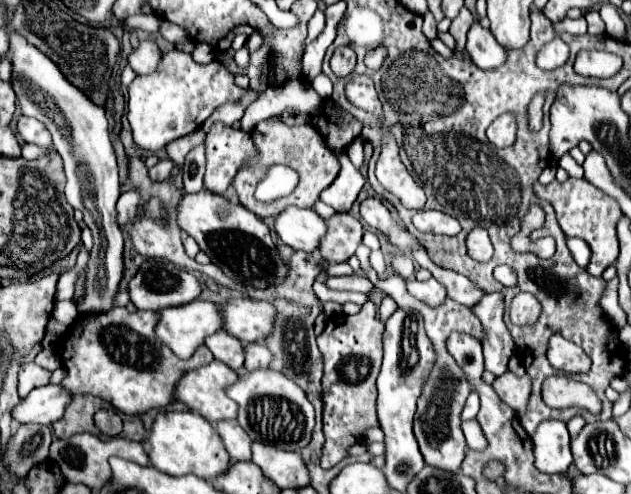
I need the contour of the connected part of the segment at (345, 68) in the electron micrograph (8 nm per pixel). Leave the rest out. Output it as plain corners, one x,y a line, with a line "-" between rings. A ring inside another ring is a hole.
338,47
330,59
330,69
334,71
336,77
348,77
352,75
356,67
356,53
352,47

